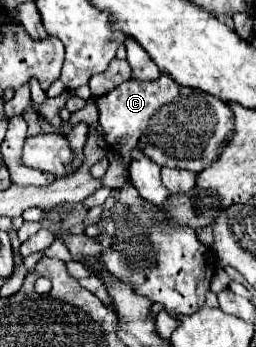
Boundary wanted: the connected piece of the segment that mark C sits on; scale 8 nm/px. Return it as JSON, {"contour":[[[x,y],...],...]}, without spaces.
{"contour":[[[165,75],[147,83],[129,79],[113,91],[101,95],[97,99],[97,109],[105,143],[111,151],[115,149],[121,153],[125,169],[129,169],[131,151],[139,149],[161,167],[199,173],[217,159],[217,153],[221,153],[225,141],[233,133],[233,115],[229,113],[227,103],[201,89],[181,87]]]}

